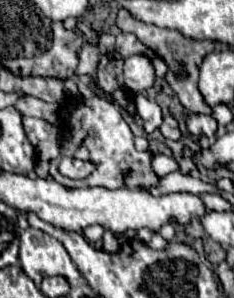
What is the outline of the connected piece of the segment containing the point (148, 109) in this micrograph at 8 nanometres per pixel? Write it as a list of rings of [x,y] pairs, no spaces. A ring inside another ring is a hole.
[[[137,94],[137,96],[133,98],[133,102],[135,102],[137,112],[139,112],[141,120],[143,120],[143,128],[145,128],[147,132],[157,130],[159,124],[161,124],[161,120],[163,120],[161,108],[157,106],[157,102],[151,102],[151,100],[145,98],[143,94]]]

